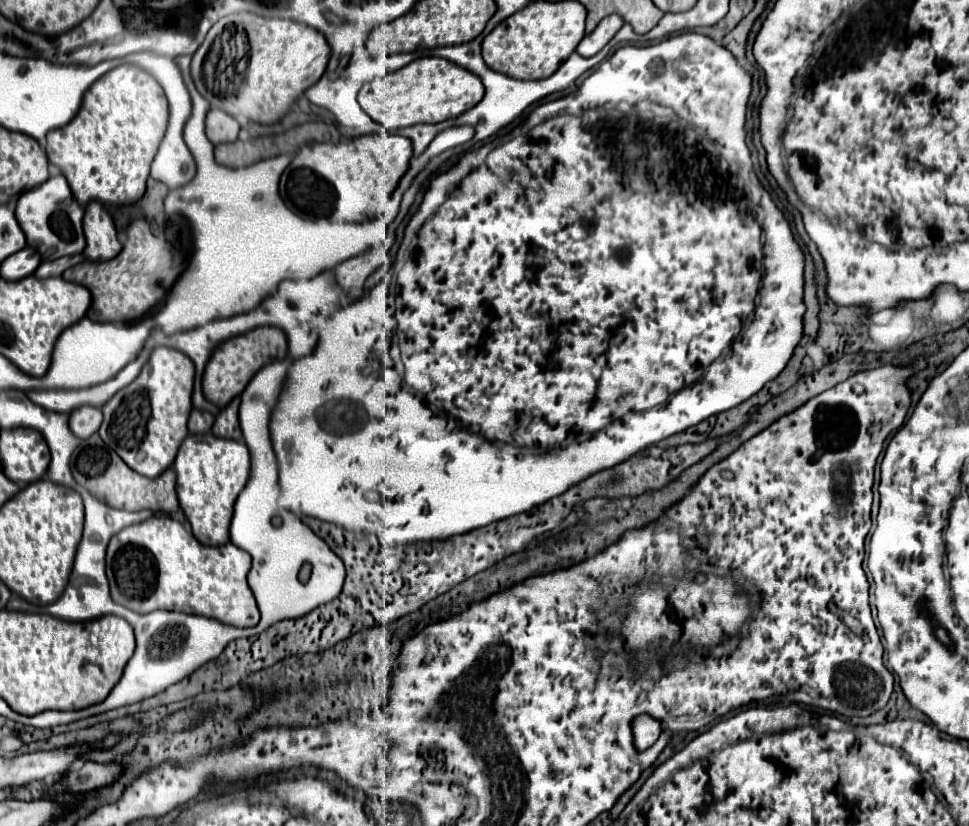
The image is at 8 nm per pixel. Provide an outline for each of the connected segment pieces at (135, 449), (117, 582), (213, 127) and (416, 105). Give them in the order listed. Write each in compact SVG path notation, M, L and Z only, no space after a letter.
M157 347L139 377L103 405L101 439L139 475L153 479L173 465L177 449L187 437L193 379L195 365L187 355L177 349Z
M149 517L143 523L135 523L119 531L107 547L107 579L111 597L119 605L135 613L151 613L155 609L183 611L203 617L213 617L233 627L255 627L259 623L259 609L253 593L247 585L247 573L251 569L251 555L233 543L221 547L201 545L185 527L171 517Z
M211 109L207 113L207 121L205 121L205 131L207 137L213 145L219 143L229 143L235 141L239 135L239 123L225 111L221 109Z
M421 57L403 69L385 75L383 79L365 83L357 99L361 101L361 109L365 109L373 121L381 123L387 131L393 131L419 123L441 123L455 119L475 107L483 99L483 93L485 87L481 79L471 71L439 57Z

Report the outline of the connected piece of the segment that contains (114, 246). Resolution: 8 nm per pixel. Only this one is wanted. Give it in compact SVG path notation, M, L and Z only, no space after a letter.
M91 201L85 207L83 227L85 227L85 237L87 237L87 247L83 255L89 261L109 261L119 255L121 243L117 239L113 219L99 201Z

